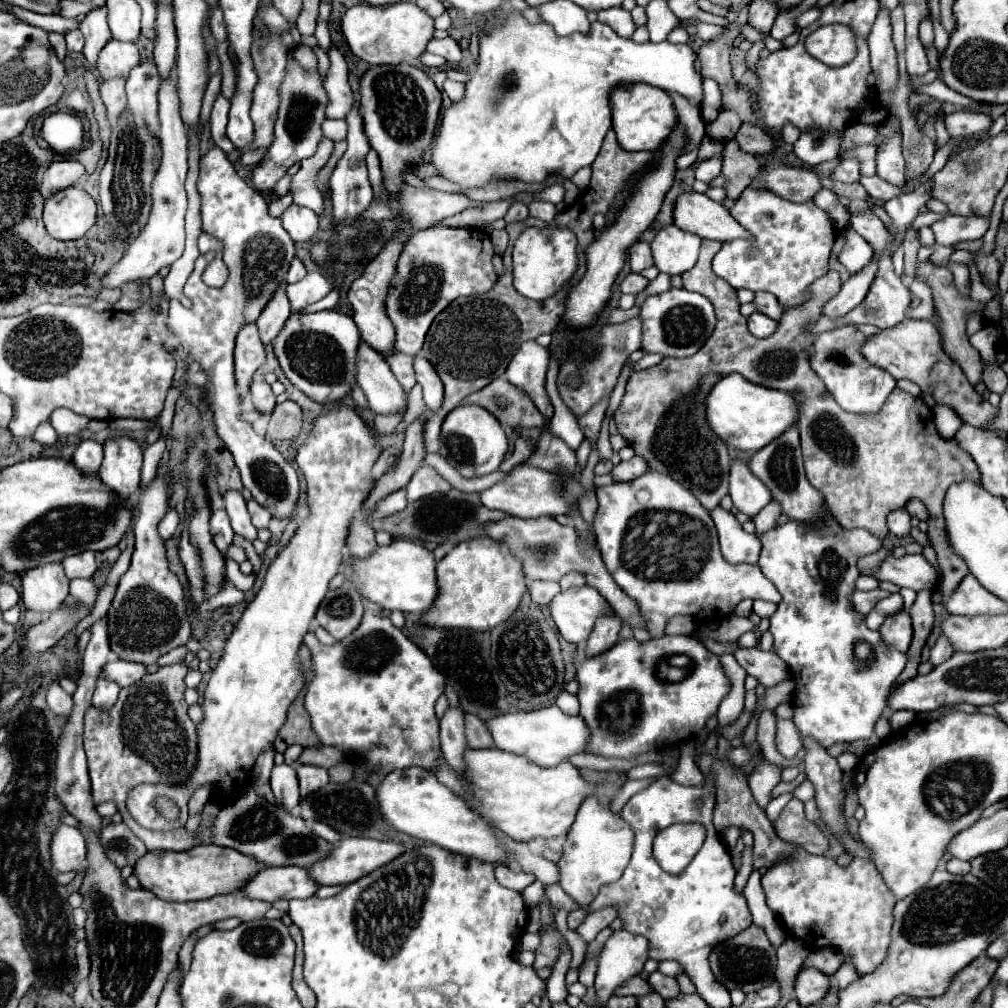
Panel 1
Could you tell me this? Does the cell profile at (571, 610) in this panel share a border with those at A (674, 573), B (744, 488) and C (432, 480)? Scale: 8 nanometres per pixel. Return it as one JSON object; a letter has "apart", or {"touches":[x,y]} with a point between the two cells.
{"A":"apart","B":"apart","C":"apart"}

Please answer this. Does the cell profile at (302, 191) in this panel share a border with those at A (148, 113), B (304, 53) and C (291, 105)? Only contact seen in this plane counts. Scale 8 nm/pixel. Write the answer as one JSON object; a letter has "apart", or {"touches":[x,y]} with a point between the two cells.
{"A":"apart","B":"apart","C":{"touches":[314,153]}}

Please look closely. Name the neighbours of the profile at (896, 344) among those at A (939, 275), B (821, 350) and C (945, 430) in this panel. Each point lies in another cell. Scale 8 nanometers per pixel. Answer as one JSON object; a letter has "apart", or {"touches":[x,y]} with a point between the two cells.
{"A":{"touches":[953,359]},"B":{"touches":[874,363]},"C":{"touches":[951,409]}}

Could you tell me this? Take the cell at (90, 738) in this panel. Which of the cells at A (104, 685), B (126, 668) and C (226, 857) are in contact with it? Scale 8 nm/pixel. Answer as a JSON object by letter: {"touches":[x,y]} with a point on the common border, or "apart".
{"A":{"touches":[113,704]},"B":{"touches":[135,682]},"C":{"touches":[171,850]}}

